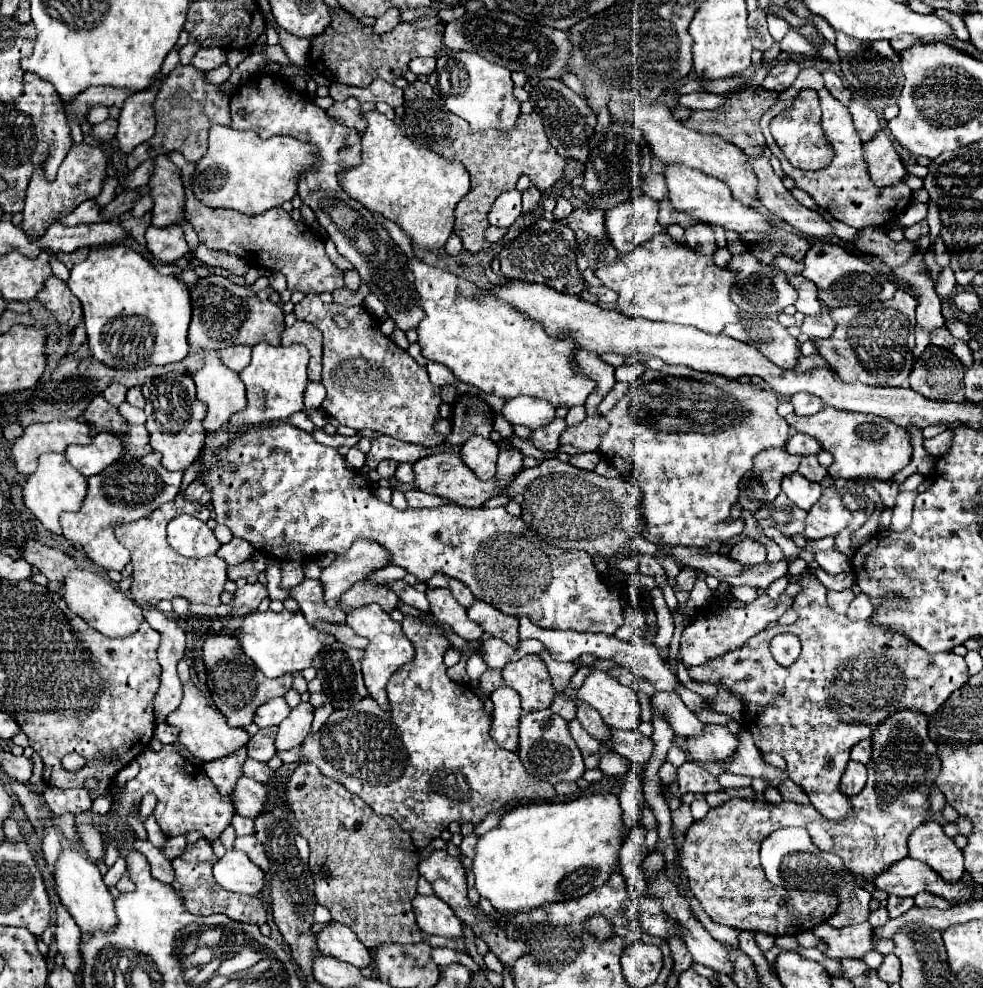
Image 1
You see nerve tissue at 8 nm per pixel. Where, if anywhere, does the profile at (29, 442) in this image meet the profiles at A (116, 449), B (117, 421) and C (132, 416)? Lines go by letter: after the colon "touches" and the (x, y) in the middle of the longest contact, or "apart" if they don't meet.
A: touches (80, 445)
B: touches (88, 424)
C: apart

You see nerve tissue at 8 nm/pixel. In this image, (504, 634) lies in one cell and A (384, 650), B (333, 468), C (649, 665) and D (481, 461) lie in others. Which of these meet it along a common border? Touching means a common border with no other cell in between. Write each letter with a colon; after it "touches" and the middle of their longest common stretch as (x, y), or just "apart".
A: apart
B: touches (496, 608)
C: touches (518, 630)
D: apart

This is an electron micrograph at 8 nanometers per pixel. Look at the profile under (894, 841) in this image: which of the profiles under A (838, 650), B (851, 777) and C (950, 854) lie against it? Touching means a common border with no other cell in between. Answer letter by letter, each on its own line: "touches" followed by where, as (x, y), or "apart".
A: touches (834, 819)
B: touches (865, 782)
C: touches (909, 836)

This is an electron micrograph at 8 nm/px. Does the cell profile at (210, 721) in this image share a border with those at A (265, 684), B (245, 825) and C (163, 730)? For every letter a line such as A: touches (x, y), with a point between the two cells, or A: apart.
A: touches (226, 719)
B: apart
C: touches (175, 727)

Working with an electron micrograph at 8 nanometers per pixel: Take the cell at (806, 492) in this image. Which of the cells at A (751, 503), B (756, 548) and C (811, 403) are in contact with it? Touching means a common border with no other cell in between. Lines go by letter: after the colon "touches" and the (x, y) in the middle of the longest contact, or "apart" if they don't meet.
A: touches (783, 478)
B: apart
C: apart

